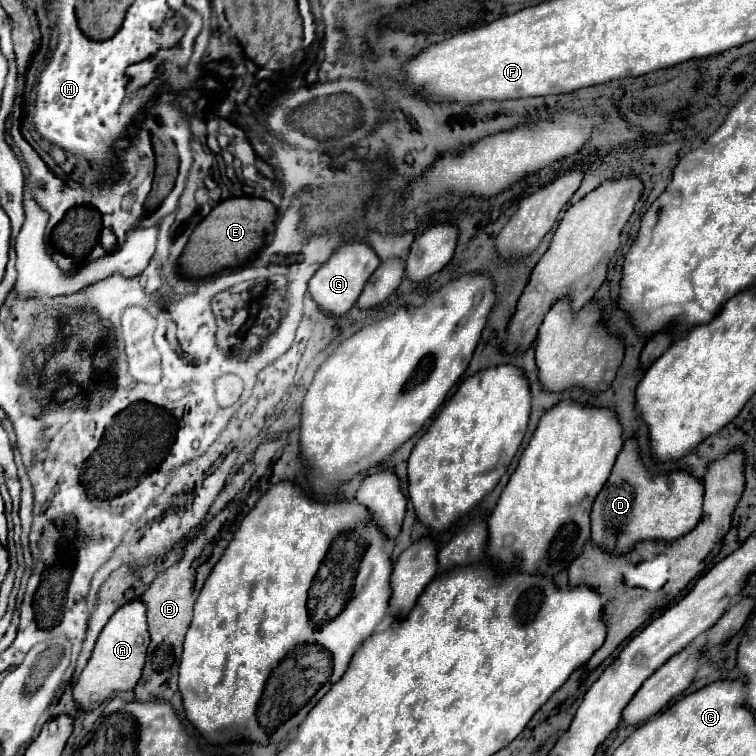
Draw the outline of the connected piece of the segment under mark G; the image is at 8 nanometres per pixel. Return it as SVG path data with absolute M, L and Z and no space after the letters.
M350 240L342 246L338 246L334 250L334 254L328 258L328 262L324 262L316 270L316 274L310 278L308 292L312 294L314 302L324 312L330 312L334 316L342 316L358 300L360 290L364 288L364 282L370 278L370 274L376 270L378 264L380 264L380 258L376 256L376 252L368 244L364 244L362 240Z

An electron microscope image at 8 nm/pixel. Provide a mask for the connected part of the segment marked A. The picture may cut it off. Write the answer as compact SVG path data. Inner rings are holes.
M132 600L120 606L100 632L92 656L86 668L82 670L78 682L74 684L74 700L80 704L80 708L82 710L98 708L104 700L108 700L108 694L132 690L142 676L148 642L150 634L146 626L146 604L142 600Z

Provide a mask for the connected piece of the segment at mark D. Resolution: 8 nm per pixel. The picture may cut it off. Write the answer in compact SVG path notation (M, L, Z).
M636 438L626 440L624 448L620 450L614 468L610 472L610 478L606 480L604 488L596 496L590 512L592 520L592 542L596 542L602 548L608 548L612 552L624 552L634 542L654 538L654 540L676 540L688 530L696 526L696 522L702 516L702 496L704 496L704 484L700 478L696 478L688 470L678 470L674 476L654 476L646 470L644 462L640 460L640 450Z

